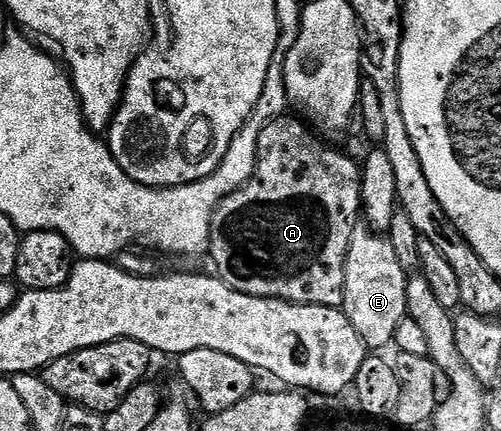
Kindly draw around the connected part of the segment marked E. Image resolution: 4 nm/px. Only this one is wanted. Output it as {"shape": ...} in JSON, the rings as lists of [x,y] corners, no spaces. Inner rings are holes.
{"shape":[[[366,227],[355,228],[347,248],[341,308],[368,350],[383,351],[386,345],[394,342],[397,323],[407,316],[405,291],[408,276],[401,263],[397,263],[393,243],[389,243],[386,236],[373,233]]]}

